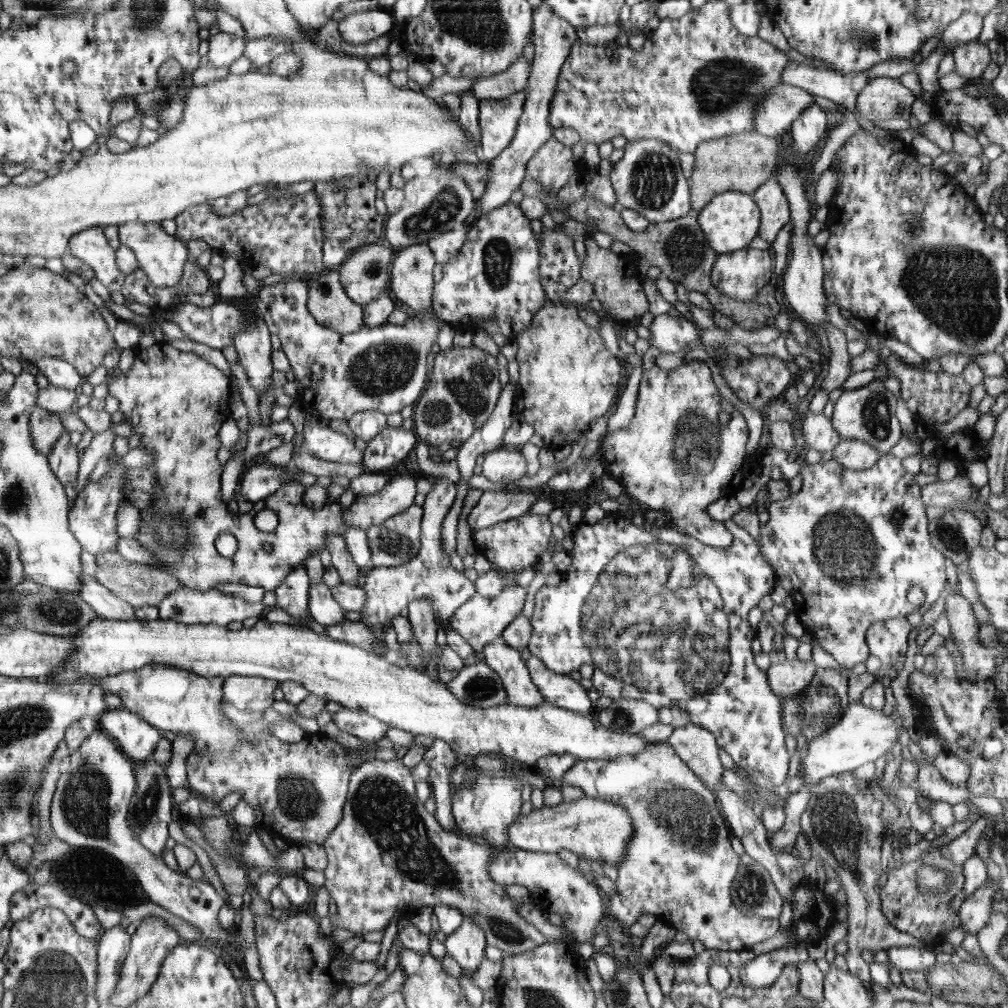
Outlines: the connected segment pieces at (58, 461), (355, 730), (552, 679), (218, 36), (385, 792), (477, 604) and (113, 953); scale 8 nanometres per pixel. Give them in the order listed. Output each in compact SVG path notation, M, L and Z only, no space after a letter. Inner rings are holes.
M63 430L60 441L47 454L47 459L60 482L64 485L72 484L75 486L79 473L80 457L78 457L76 446L70 444L70 432L68 430Z
M348 707L331 714L331 720L340 730L368 741L382 739L390 727L383 718L378 719L362 710Z
M530 656L530 659L525 661L525 666L528 668L532 683L548 704L586 715L592 710L592 702L584 686L580 686L578 681L548 670L536 656Z
M220 31L209 37L207 57L210 64L216 68L224 68L236 62L245 51L245 41L239 35L231 35Z
M372 759L370 762L364 762L362 766L358 766L358 768L354 770L354 774L352 774L350 781L350 792L347 794L347 802L343 806L343 821L339 822L334 832L330 834L330 837L328 837L323 844L328 858L327 867L323 870L323 875L325 876L325 883L323 886L336 901L334 904L336 904L336 912L338 915L331 918L332 924L334 924L333 928L346 928L356 935L364 935L367 932L374 932L374 930L380 930L380 928L388 926L388 920L394 918L394 916L390 916L390 914L398 914L400 910L406 910L406 908L422 908L422 906L434 908L437 905L447 905L448 907L456 908L462 913L463 918L473 920L484 931L487 946L497 946L500 950L503 950L504 956L522 954L527 952L527 950L535 949L537 946L548 942L546 935L544 935L538 927L534 925L530 926L527 920L524 920L522 916L518 916L520 902L517 902L507 895L504 891L504 885L497 883L491 877L491 865L498 853L504 848L488 843L482 839L463 835L459 831L445 831L439 819L435 817L435 814L428 813L428 810L424 807L424 803L416 796L412 774L413 772L410 772L401 760L384 762L384 760Z
M520 584L503 587L502 592L492 598L486 598L484 595L476 593L474 597L464 602L463 606L456 610L454 618L450 618L452 630L468 642L476 656L482 655L484 648L496 638L502 637L503 631L519 617L527 596L528 593Z
M116 925L103 931L98 942L98 978L95 984L95 999L108 1003L121 977L124 959L127 957L131 936L125 927Z

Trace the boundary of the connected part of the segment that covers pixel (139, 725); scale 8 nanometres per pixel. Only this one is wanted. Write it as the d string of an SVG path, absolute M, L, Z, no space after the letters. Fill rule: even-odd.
M122 707L104 712L98 724L133 761L144 763L154 752L163 733L139 714Z

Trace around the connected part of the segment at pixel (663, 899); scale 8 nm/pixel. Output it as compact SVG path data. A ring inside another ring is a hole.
M659 741L650 743L645 749L642 749L636 756L625 755L624 757L616 758L616 760L590 760L590 761L577 761L575 766L570 768L561 779L561 783L577 786L583 790L585 796L590 798L602 798L603 800L609 800L614 804L619 804L623 806L629 817L632 819L633 824L633 835L629 838L627 842L627 847L625 848L625 855L623 859L619 862L619 867L617 868L617 878L615 881L616 893L613 896L608 896L608 916L610 917L610 922L613 924L619 923L623 926L630 927L632 924L638 921L640 916L648 913L649 915L655 915L659 920L668 924L672 928L677 930L682 930L685 932L690 940L696 939L700 940L704 944L706 949L718 949L718 950L742 950L754 946L754 944L760 944L768 938L772 938L778 930L780 930L780 923L778 920L751 918L750 916L744 916L742 912L736 909L734 900L731 898L731 886L734 884L736 876L738 876L739 868L745 863L745 860L736 854L730 846L730 830L726 828L722 816L720 816L720 808L716 804L716 798L714 794L708 790L708 786L704 784L702 786L703 780L687 767L687 764L683 762L682 759L676 754L675 748L667 741Z

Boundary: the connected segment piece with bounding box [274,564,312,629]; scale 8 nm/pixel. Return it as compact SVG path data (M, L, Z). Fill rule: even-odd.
M303 564L297 566L283 584L274 590L276 606L286 610L292 618L300 623L300 628L305 629L308 628L305 623L311 617L309 613L311 581L307 568Z

